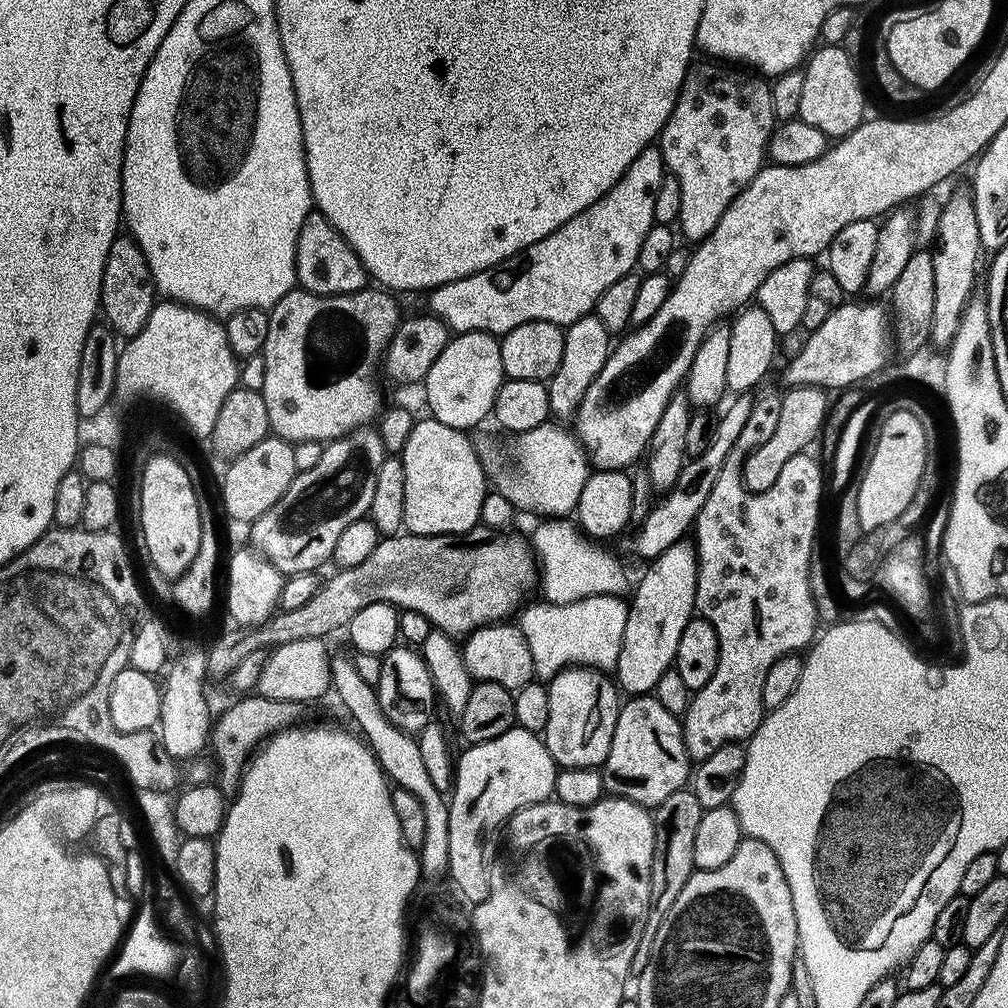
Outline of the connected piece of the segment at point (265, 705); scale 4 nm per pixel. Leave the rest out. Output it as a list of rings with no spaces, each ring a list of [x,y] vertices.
[[[244,694],[240,701],[229,703],[224,713],[215,717],[210,728],[210,755],[216,761],[218,787],[225,797],[231,798],[240,789],[240,778],[256,749],[274,732],[291,728],[306,710],[303,703],[294,701],[276,701],[259,694]]]

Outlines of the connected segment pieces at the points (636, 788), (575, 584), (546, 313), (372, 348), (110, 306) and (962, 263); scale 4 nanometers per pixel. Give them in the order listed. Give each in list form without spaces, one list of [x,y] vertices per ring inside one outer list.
[[[636,694],[625,699],[614,726],[610,754],[602,765],[603,791],[652,810],[685,787],[693,771],[694,761],[686,750],[681,717],[666,710],[652,694]]]
[[[546,518],[540,521],[530,535],[533,553],[538,559],[540,571],[540,590],[549,603],[568,605],[582,598],[594,596],[625,597],[632,590],[629,580],[617,558],[604,550],[579,530],[568,518]]]
[[[649,146],[642,150],[642,154],[638,154],[638,158],[634,158],[634,162],[630,162],[626,174],[622,174],[620,181],[606,194],[602,194],[598,202],[586,206],[582,214],[570,218],[570,222],[566,222],[546,238],[514,253],[497,267],[487,268],[431,289],[426,296],[427,311],[456,334],[462,332],[503,334],[514,330],[514,326],[539,320],[561,326],[578,322],[578,318],[589,315],[595,309],[598,298],[609,286],[614,286],[618,278],[629,275],[637,267],[638,250],[642,250],[642,238],[646,238],[646,234],[652,229],[654,198],[662,186],[665,175],[666,169],[659,147]]]
[[[369,286],[337,296],[319,296],[313,292],[293,290],[285,294],[268,312],[270,330],[262,353],[268,427],[281,440],[299,442],[337,440],[356,428],[371,425],[381,415],[380,388],[376,385],[376,367],[381,367],[388,343],[394,338],[402,319],[397,297],[380,286]]]
[[[117,235],[110,246],[110,254],[106,258],[106,266],[102,270],[102,286],[100,287],[99,311],[105,316],[108,328],[120,338],[136,336],[146,326],[146,318],[150,318],[150,310],[158,303],[158,293],[152,283],[150,266],[142,254],[142,250],[131,236]]]
[[[971,191],[956,192],[948,201],[943,201],[934,240],[935,243],[940,243],[940,249],[932,252],[934,322],[930,326],[930,340],[933,345],[936,343],[940,350],[944,350],[958,334],[962,314],[973,299],[972,291],[976,288],[976,267],[979,266],[980,255],[982,255],[978,214],[972,201]]]

